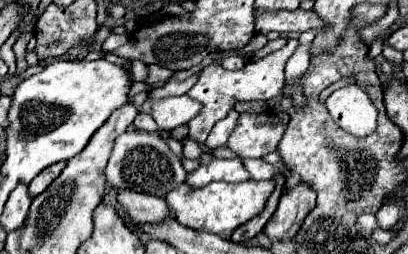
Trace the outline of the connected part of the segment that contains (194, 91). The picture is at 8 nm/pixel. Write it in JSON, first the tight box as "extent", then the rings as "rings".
{"extent":[188,39,298,145],"rings":[[[288,39],[288,43],[282,49],[262,57],[260,61],[246,63],[238,71],[228,71],[228,69],[224,69],[220,65],[204,67],[202,73],[200,73],[198,83],[188,93],[188,97],[198,99],[200,103],[204,103],[204,109],[200,111],[200,115],[194,117],[188,123],[190,137],[194,137],[196,141],[200,141],[204,145],[210,129],[214,127],[214,123],[218,123],[220,119],[224,119],[228,115],[228,111],[232,109],[232,103],[238,103],[238,101],[268,101],[272,97],[276,97],[280,93],[280,89],[284,87],[284,67],[286,67],[286,61],[296,51],[296,47],[298,47],[298,41],[290,41]]]}

